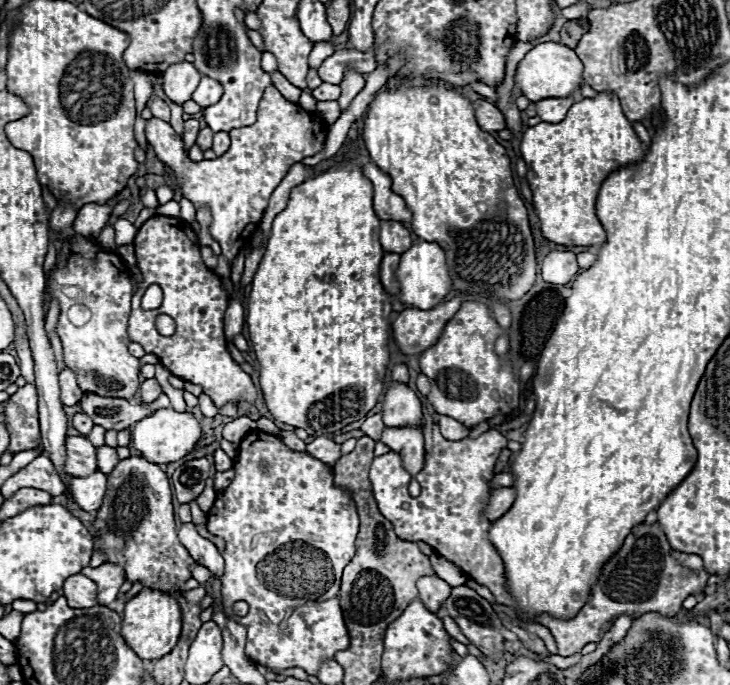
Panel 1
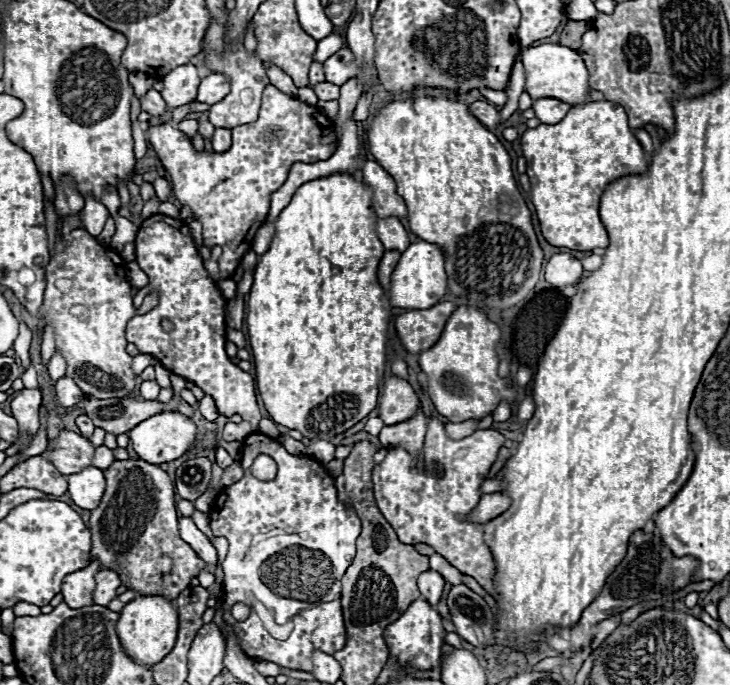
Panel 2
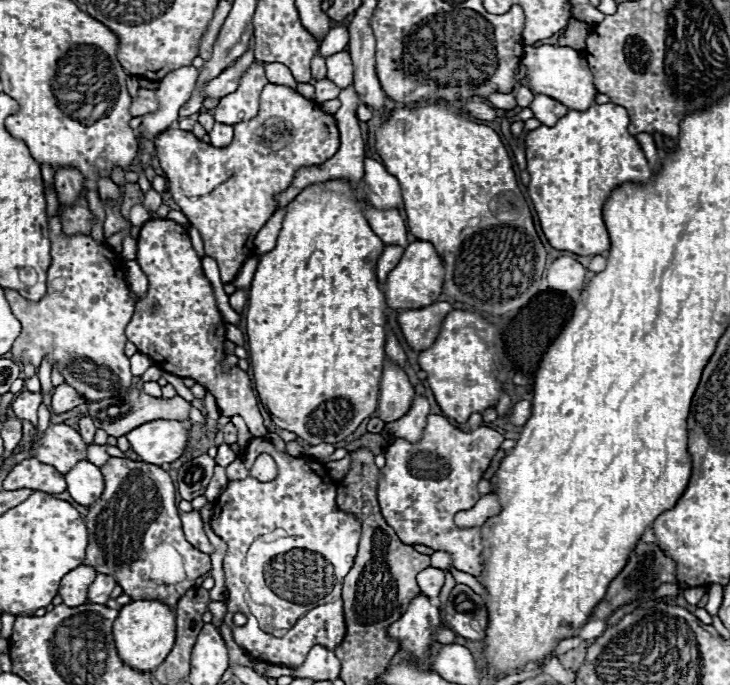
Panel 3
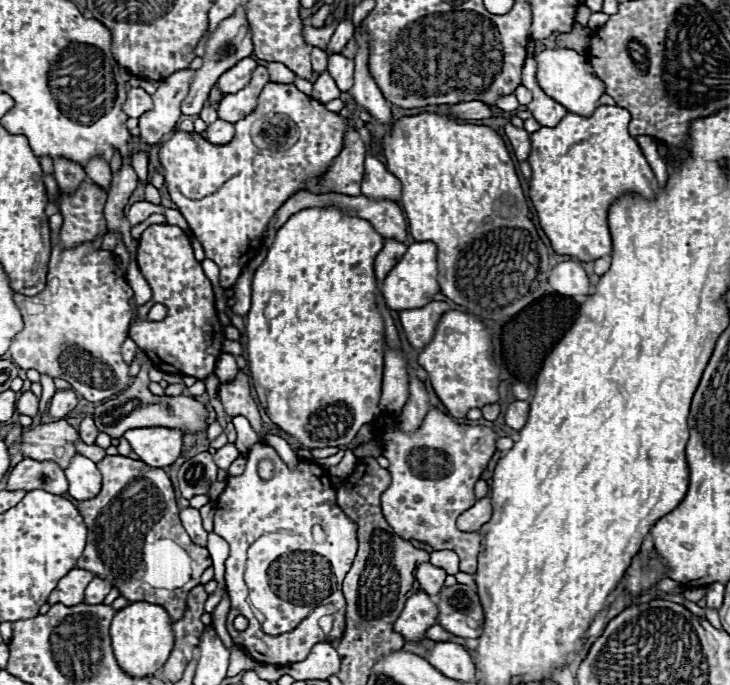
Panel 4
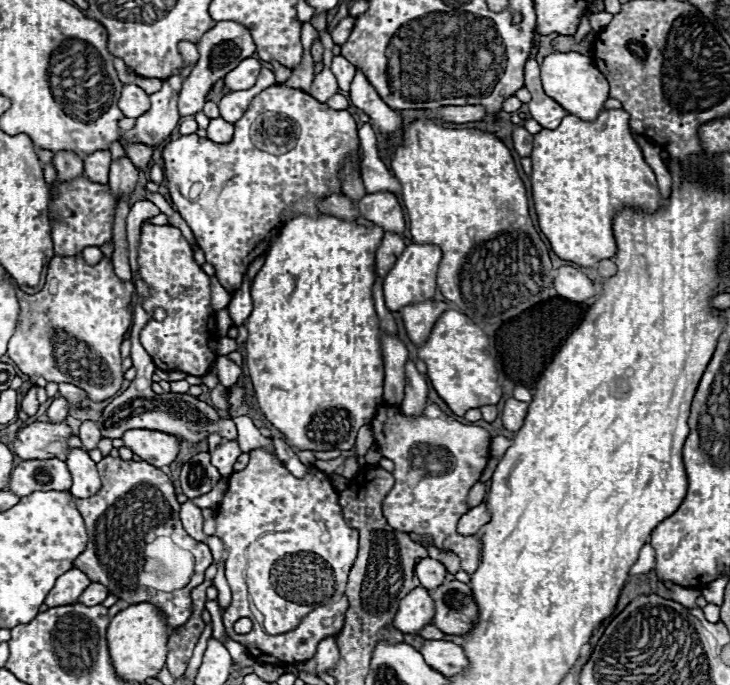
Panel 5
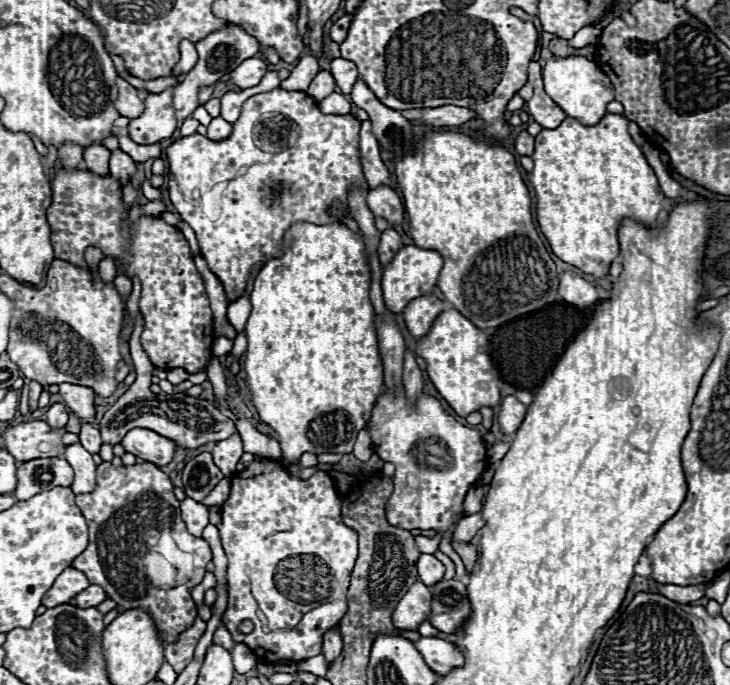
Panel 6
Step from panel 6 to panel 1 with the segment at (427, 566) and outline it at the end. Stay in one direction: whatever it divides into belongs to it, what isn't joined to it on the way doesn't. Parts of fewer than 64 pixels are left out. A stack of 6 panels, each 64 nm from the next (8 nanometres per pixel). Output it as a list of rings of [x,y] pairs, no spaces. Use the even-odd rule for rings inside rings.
[[[422,576],[416,586],[418,586],[418,598],[434,614],[442,608],[444,600],[450,596],[452,590],[452,586],[440,580],[438,576]]]

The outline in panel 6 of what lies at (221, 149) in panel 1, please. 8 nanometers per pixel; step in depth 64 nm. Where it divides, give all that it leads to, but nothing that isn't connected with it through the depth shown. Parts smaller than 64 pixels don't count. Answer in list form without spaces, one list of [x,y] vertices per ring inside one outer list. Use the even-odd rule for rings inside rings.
[[[212,118],[208,126],[208,138],[210,140],[226,140],[232,134],[232,124],[226,122],[224,118]]]

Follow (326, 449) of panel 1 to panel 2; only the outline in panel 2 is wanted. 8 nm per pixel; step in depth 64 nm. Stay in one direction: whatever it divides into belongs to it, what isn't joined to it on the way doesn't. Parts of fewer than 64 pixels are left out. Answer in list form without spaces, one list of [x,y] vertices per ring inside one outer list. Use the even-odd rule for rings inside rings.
[[[318,440],[318,442],[312,442],[306,450],[308,456],[312,456],[314,460],[322,462],[322,464],[328,464],[330,460],[334,460],[334,452],[336,452],[336,446],[328,440]]]

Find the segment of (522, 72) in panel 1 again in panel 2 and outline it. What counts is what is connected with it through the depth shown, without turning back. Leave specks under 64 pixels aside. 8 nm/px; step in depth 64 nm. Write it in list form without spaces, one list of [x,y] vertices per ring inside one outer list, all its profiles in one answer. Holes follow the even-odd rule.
[[[542,44],[536,48],[528,48],[522,56],[522,64],[524,64],[524,74],[526,74],[526,92],[532,96],[532,100],[558,98],[572,106],[586,102],[588,90],[590,90],[588,70],[576,50],[564,48],[560,44]]]

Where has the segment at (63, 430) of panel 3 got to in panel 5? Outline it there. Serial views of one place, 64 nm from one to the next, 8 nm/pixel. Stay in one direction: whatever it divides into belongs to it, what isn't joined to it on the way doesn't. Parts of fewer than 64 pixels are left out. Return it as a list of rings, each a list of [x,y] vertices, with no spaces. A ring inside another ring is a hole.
[[[32,422],[10,438],[10,448],[22,460],[66,460],[70,436],[74,432],[66,422]]]

